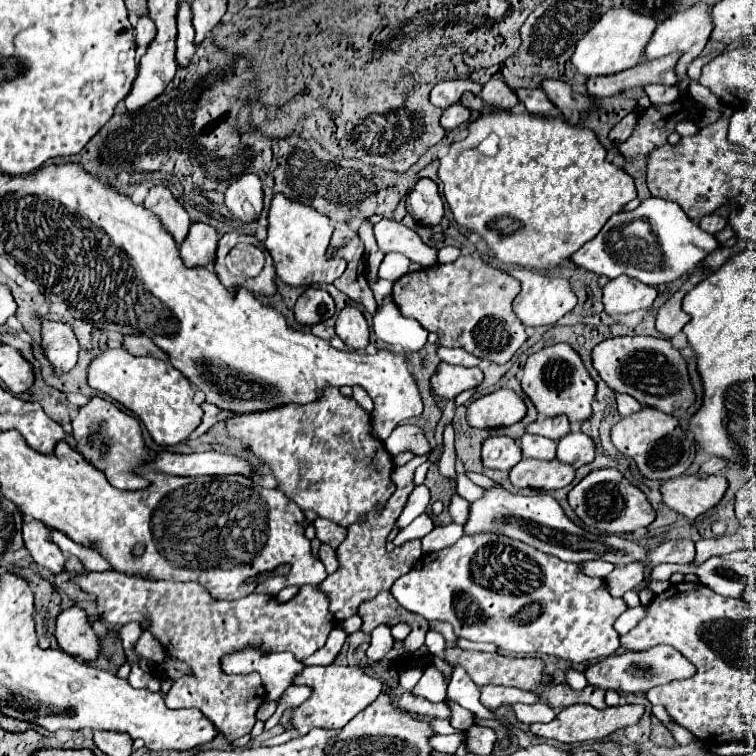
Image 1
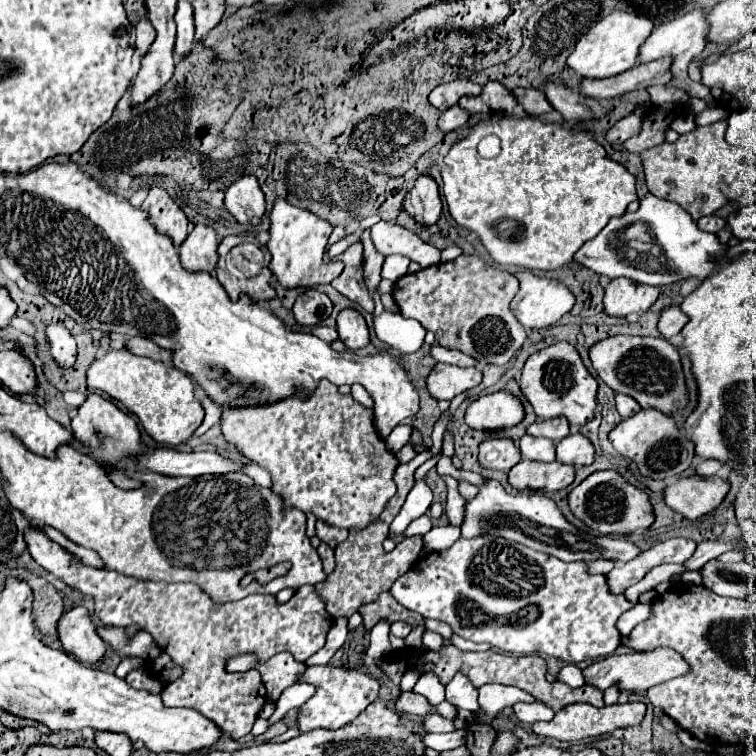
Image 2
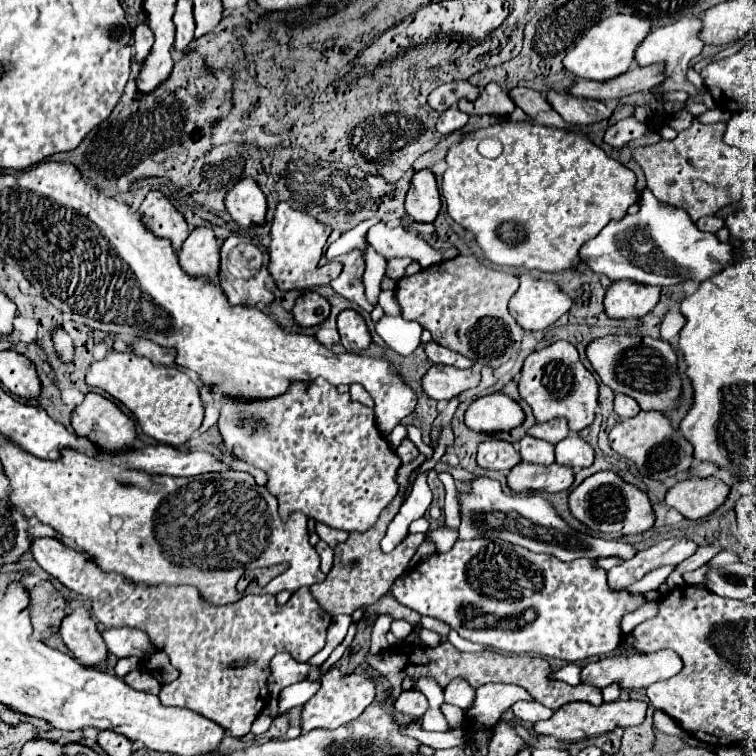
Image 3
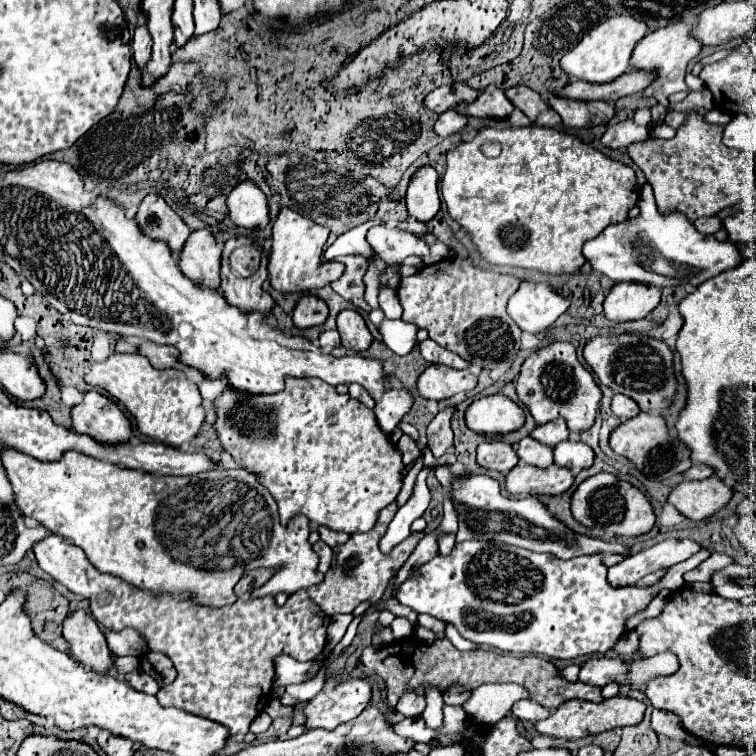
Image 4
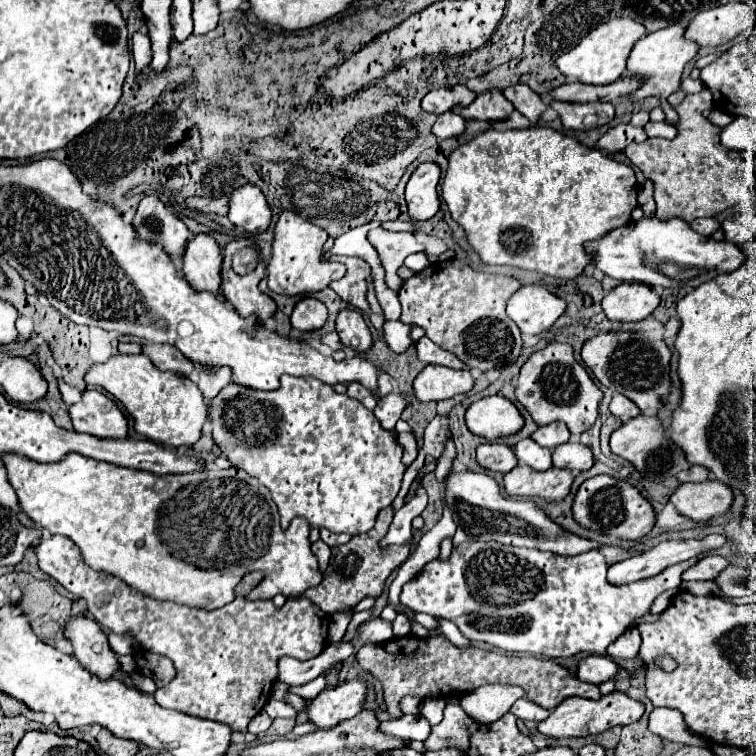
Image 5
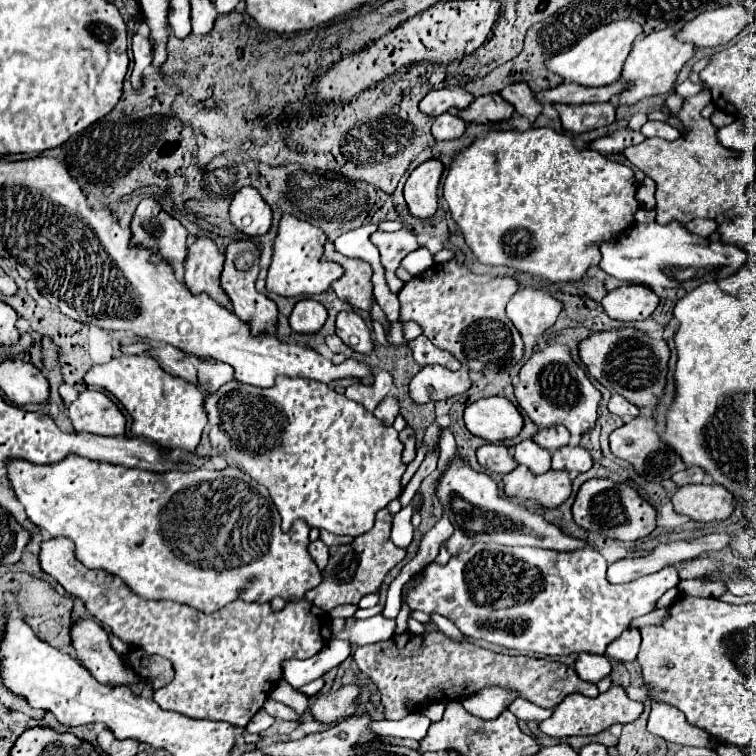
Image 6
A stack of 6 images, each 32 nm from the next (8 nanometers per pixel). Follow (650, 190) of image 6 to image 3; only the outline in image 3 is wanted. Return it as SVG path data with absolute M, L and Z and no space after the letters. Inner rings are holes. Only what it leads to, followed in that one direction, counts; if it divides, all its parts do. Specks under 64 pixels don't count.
M644 190L638 204L640 210L636 214L612 220L596 238L580 248L580 260L596 274L606 274L610 280L626 278L648 286L672 286L686 280L704 282L734 260L730 244L720 242L714 234L700 232L684 210L656 200L650 190ZM636 230L640 230L644 238L634 236ZM658 256L662 268L670 274L658 272Z

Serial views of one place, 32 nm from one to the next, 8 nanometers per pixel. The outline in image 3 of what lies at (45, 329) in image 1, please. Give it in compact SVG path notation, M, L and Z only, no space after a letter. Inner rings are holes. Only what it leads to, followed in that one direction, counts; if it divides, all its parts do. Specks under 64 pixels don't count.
M54 328L50 332L50 338L54 342L54 352L62 362L72 362L74 360L74 342L72 338L62 330L62 328Z

